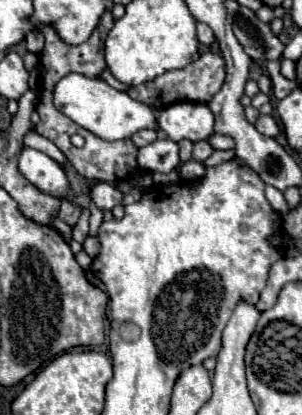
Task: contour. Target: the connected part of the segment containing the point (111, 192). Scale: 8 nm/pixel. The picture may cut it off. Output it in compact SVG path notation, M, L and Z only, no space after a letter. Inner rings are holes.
M96 183L90 189L90 197L96 203L96 207L102 209L102 211L106 211L106 209L110 211L112 207L122 205L122 199L124 199L124 195L116 187L112 187L108 183Z

